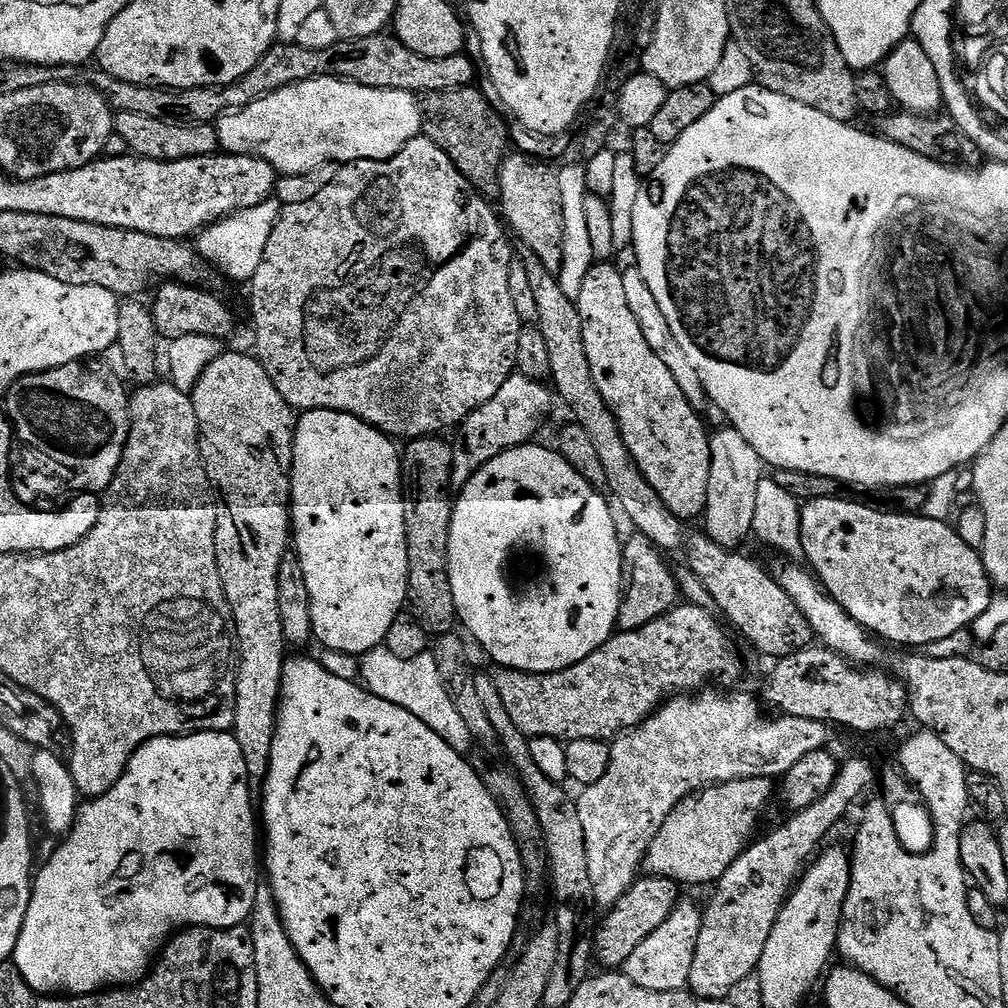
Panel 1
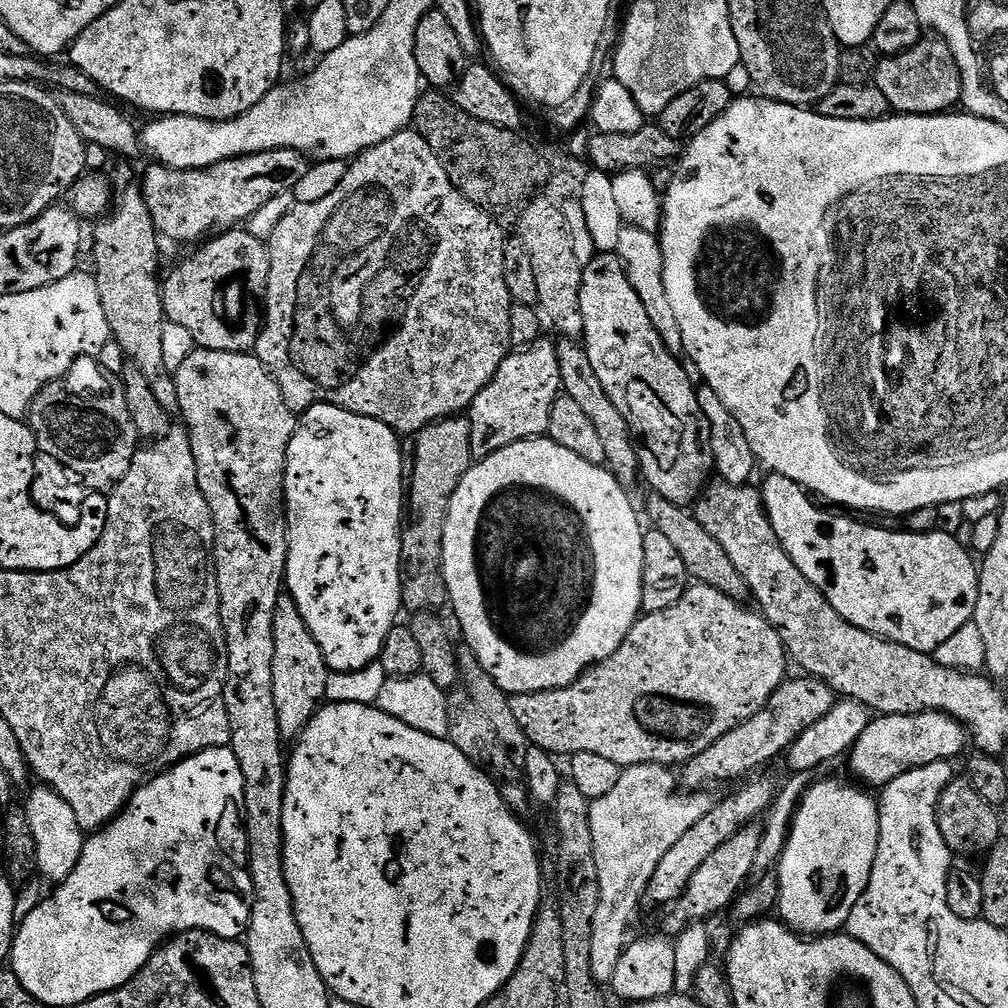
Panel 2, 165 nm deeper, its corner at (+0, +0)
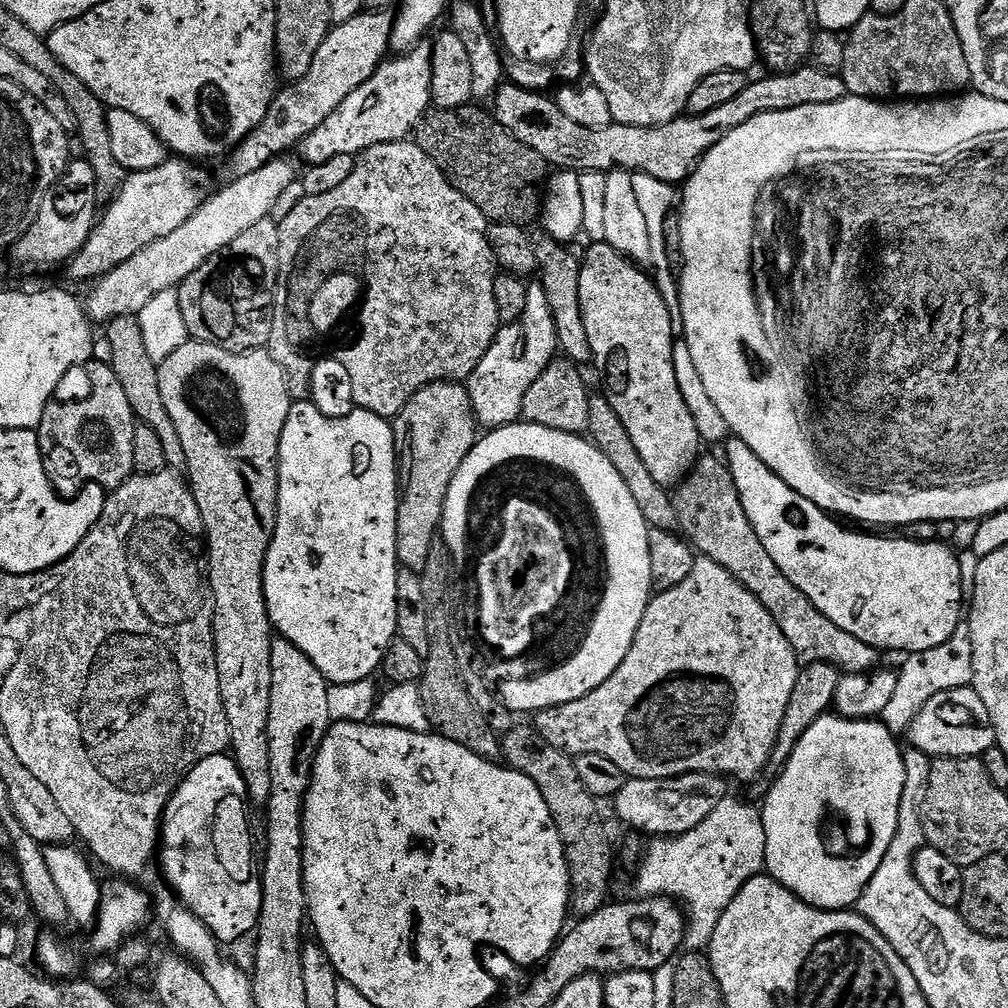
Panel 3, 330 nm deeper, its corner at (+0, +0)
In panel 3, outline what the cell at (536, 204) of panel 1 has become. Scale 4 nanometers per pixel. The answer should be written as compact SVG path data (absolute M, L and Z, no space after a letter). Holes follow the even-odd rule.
M541 239L536 245L536 266L538 282L546 290L550 302L550 314L554 314L554 326L560 343L559 351L577 366L593 363L590 350L590 334L586 334L586 322L582 322L582 302L578 294L581 257L572 253L571 247L559 244L557 240Z

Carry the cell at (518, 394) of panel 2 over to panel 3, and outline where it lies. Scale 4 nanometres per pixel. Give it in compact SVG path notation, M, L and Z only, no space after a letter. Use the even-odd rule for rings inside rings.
M539 282L529 283L526 310L522 312L522 318L501 327L496 341L492 343L490 350L486 350L482 362L478 362L474 374L466 381L477 421L488 430L517 423L523 417L530 386L534 386L534 382L538 382L540 375L557 359L559 347L554 314L550 314L546 290Z

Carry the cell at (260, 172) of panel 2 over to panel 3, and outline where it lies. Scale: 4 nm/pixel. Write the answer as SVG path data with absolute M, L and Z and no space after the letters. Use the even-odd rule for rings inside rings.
M421 42L395 58L385 59L372 77L362 82L314 134L298 145L305 165L330 162L330 158L338 158L341 154L357 157L370 146L409 139L433 103L432 50L431 43Z

